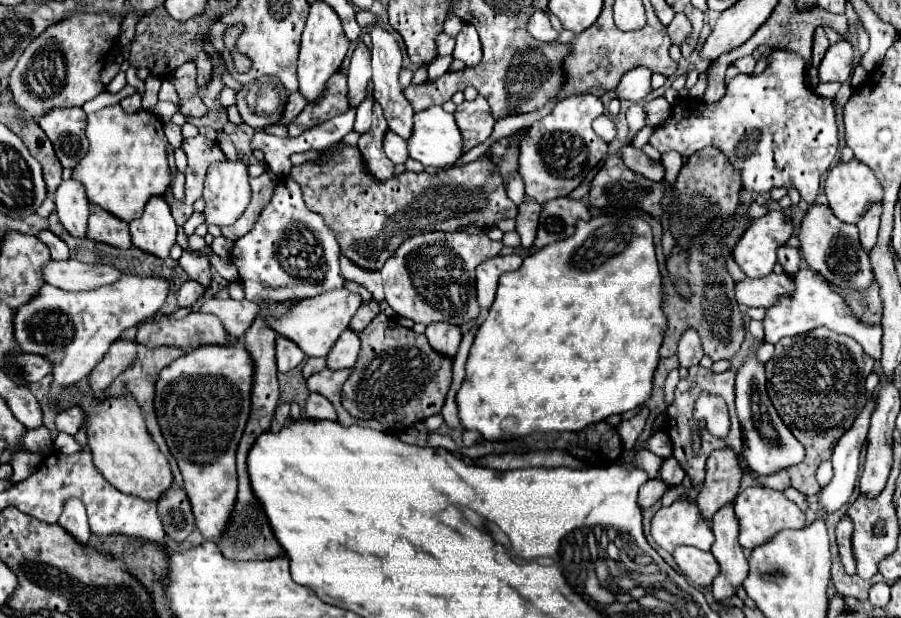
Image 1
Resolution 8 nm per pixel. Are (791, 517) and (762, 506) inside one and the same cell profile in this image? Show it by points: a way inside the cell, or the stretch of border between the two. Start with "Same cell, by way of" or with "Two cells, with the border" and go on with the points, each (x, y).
Same cell, by way of (776, 511)

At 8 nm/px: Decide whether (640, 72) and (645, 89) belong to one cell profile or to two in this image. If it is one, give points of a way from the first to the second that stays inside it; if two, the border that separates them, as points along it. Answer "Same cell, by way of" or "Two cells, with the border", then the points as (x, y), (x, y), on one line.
Same cell, by way of (640, 81)

